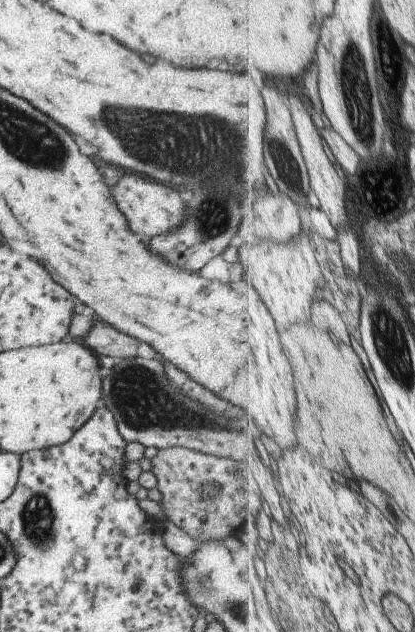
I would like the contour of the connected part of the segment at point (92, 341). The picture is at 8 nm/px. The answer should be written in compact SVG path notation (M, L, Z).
M95 315L93 316L93 327L83 337L83 345L91 349L97 356L109 355L116 360L133 359L137 357L140 341L117 331L109 323L105 323Z

